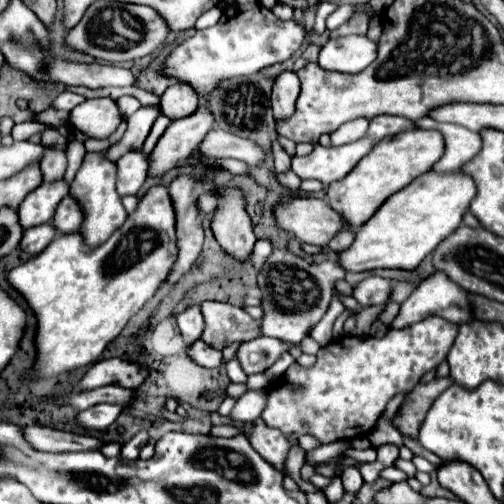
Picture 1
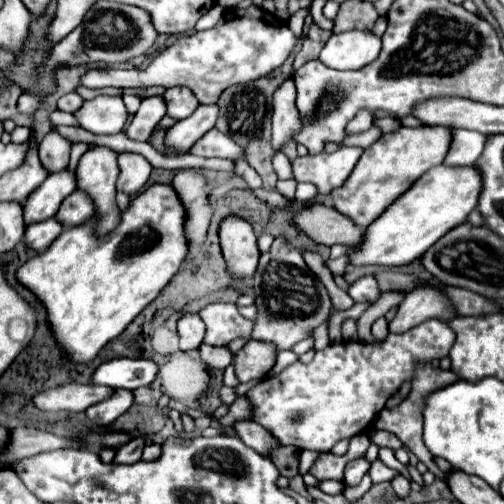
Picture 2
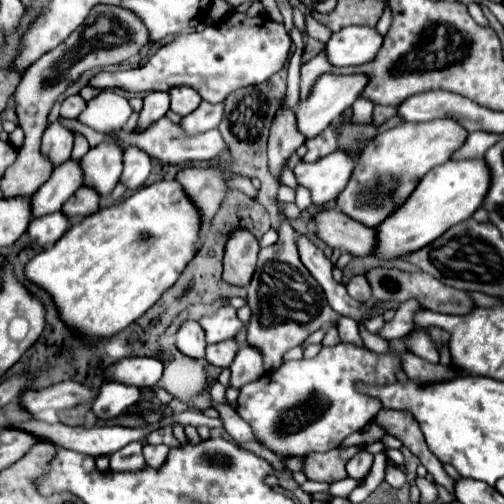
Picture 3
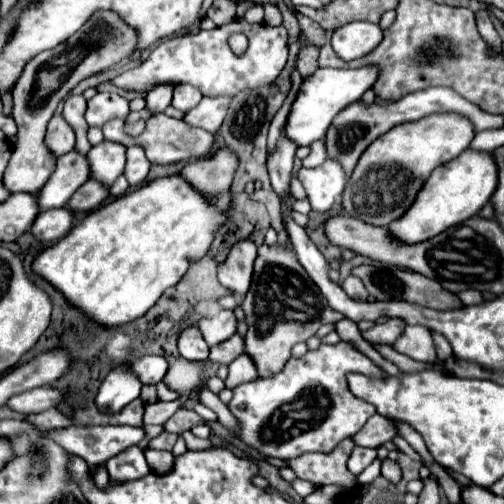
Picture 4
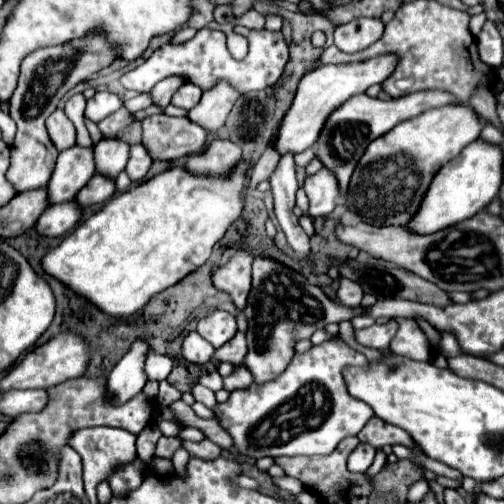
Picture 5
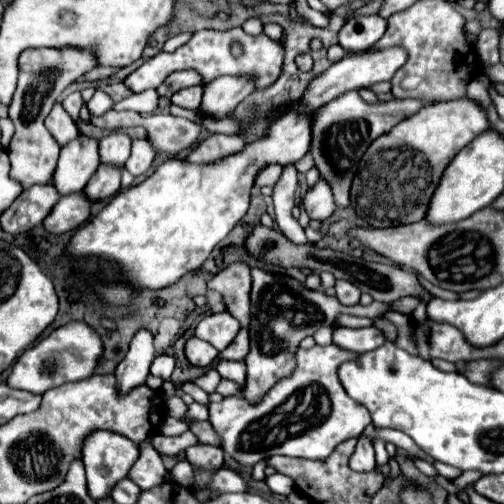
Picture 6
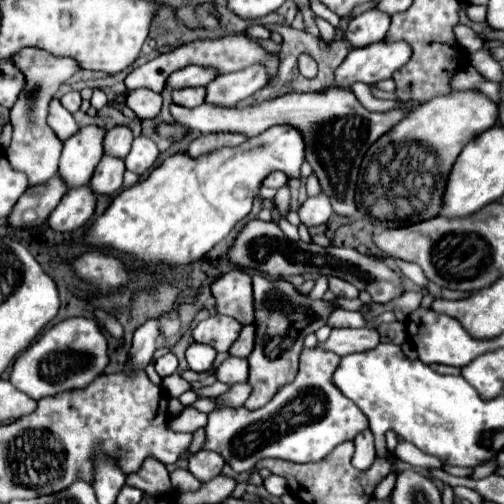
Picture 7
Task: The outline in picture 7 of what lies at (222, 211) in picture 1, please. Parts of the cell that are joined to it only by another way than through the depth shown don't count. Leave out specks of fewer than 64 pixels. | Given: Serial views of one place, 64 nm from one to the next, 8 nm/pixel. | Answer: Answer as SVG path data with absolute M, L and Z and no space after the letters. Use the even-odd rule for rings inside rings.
M232 268L228 274L212 284L216 312L238 320L242 326L254 322L252 280L242 270Z

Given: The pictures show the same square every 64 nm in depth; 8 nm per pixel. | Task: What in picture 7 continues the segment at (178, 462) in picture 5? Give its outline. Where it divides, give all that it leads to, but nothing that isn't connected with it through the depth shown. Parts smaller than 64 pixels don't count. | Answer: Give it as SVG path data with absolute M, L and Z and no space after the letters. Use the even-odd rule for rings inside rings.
M178 468L170 474L170 482L172 482L174 490L178 490L178 492L190 492L190 490L196 492L200 488L200 482L188 470L182 470L182 468Z

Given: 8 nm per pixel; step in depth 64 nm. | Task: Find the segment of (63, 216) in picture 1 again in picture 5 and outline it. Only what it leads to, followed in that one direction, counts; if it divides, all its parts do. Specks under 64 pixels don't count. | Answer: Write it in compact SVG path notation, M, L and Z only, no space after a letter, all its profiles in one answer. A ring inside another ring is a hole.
M94 174L92 180L78 192L76 202L82 206L90 206L90 204L102 204L108 198L112 198L116 192L116 180L108 178L104 174Z

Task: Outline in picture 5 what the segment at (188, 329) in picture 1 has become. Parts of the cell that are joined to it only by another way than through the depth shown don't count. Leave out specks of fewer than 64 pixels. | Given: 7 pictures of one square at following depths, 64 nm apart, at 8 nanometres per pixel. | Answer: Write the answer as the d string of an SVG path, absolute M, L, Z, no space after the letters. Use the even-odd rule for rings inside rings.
M190 332L190 334L184 338L182 352L184 352L184 358L186 358L188 362L206 364L206 362L212 360L214 346L208 344L208 342L206 342L202 336L198 336L196 332Z

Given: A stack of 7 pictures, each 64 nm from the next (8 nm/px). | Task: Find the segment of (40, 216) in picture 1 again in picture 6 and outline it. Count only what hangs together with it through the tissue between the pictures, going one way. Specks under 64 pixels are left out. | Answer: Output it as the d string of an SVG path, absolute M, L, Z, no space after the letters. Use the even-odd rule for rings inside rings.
M82 134L62 148L58 168L54 174L54 186L62 196L82 192L90 176L96 172L98 164L98 140Z

